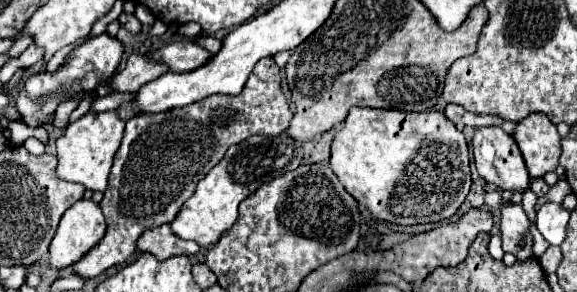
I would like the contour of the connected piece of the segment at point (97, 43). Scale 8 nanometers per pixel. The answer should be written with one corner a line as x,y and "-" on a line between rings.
102,32
100,36
92,36
84,44
76,46
54,74
42,72
42,74
30,76
16,98
16,108
22,116
22,122
32,128
42,126
42,122
56,110
56,106
60,102
76,96
82,90
96,90
100,84
106,82
108,76
112,76
116,72
122,52
124,52
122,42
114,36
110,36
108,32

